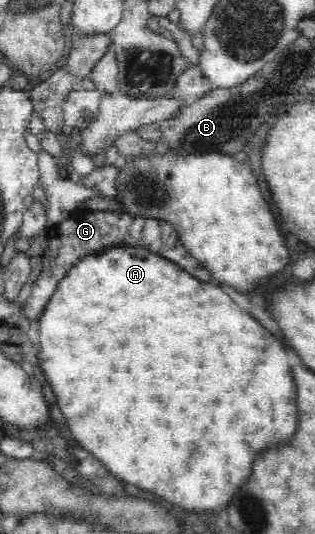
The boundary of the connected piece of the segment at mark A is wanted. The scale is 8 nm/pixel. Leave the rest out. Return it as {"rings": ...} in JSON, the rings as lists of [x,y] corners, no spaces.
{"rings":[[[114,246],[109,249],[98,250],[98,252],[89,253],[85,257],[82,257],[79,261],[69,267],[66,276],[63,277],[58,283],[58,288],[54,291],[54,294],[48,301],[42,316],[39,318],[39,337],[42,345],[41,353],[38,355],[38,360],[41,370],[46,374],[46,380],[50,382],[50,386],[54,388],[55,398],[57,398],[58,406],[62,411],[62,414],[66,416],[68,420],[68,426],[76,438],[76,442],[88,450],[90,454],[94,454],[116,478],[132,484],[132,486],[138,486],[142,490],[148,490],[149,493],[160,497],[166,503],[180,507],[186,510],[186,512],[220,512],[226,508],[226,504],[230,504],[230,496],[234,496],[234,492],[238,492],[238,488],[246,482],[246,476],[250,476],[250,468],[254,466],[254,456],[258,456],[258,452],[262,452],[262,448],[270,448],[270,444],[282,444],[282,440],[290,440],[290,436],[294,436],[294,428],[298,426],[298,410],[296,410],[296,392],[294,392],[295,382],[291,370],[291,358],[287,349],[276,341],[274,335],[270,334],[268,330],[264,330],[256,320],[252,320],[250,315],[244,314],[230,298],[228,294],[224,294],[224,291],[216,286],[210,286],[210,284],[204,284],[196,278],[192,278],[192,275],[186,274],[184,269],[181,269],[177,264],[170,262],[166,257],[161,257],[157,253],[151,253],[149,249],[142,247],[126,247],[126,246]]]}

